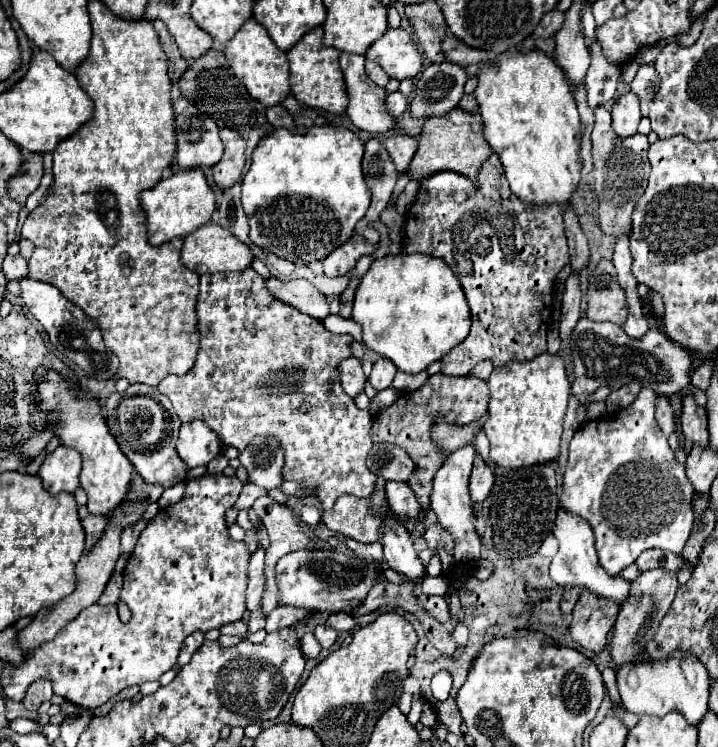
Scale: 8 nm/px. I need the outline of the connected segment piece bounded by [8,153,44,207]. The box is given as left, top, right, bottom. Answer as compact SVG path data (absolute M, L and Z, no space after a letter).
M32 153L30 159L22 161L20 171L16 175L12 175L12 179L8 179L8 195L16 203L20 203L24 207L28 195L38 189L42 173L44 173L42 155L40 153Z

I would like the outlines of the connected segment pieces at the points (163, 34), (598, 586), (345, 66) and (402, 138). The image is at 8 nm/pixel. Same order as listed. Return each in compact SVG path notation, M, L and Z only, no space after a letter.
M154 21L154 29L156 29L158 39L160 39L160 45L162 45L162 49L164 49L166 57L168 57L168 75L170 75L172 83L178 83L178 79L180 79L180 77L182 77L182 73L186 71L188 63L182 59L182 55L180 55L178 47L176 47L176 43L174 43L172 35L168 33L168 29L164 27L164 23Z
M562 511L556 521L556 527L554 527L554 537L560 543L558 553L554 555L554 559L550 563L550 577L554 583L558 583L562 587L584 587L584 589L592 591L594 595L614 599L618 603L624 601L624 597L628 597L628 581L624 581L620 577L608 577L606 571L600 567L598 555L594 549L594 533L586 521Z
M340 53L340 69L346 81L348 107L346 115L350 121L368 133L386 133L398 127L384 107L386 91L376 87L364 73L364 55Z
M394 131L390 137L386 137L386 149L392 155L392 161L396 163L396 169L404 173L418 149L418 139L406 131Z

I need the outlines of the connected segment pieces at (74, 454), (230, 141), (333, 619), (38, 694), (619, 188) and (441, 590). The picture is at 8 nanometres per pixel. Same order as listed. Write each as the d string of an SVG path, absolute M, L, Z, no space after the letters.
M60 445L58 449L46 455L38 471L38 477L42 479L44 489L52 495L62 491L74 493L80 487L78 483L80 469L82 469L82 455L72 447Z
M222 129L220 137L222 137L222 143L224 143L224 157L218 165L212 167L212 175L214 175L218 189L228 191L230 187L234 187L238 183L240 173L244 169L244 163L246 163L244 147L246 147L246 143L232 129Z
M342 611L342 613L332 613L332 615L328 617L326 625L330 625L330 627L336 629L336 631L350 631L350 629L356 625L356 621L354 621L354 617L352 617L350 613Z
M36 679L28 691L26 691L26 697L24 697L24 705L28 707L28 711L36 711L40 707L40 703L44 701L50 701L52 697L52 681L48 679Z
M604 105L594 109L594 131L592 131L592 157L594 157L594 191L600 203L598 219L600 227L606 235L624 235L630 231L630 215L634 211L636 201L644 193L648 183L648 137L636 133L632 139L622 139L612 131L612 117Z
M424 577L422 579L422 591L426 595L446 595L450 591L450 585L442 577Z

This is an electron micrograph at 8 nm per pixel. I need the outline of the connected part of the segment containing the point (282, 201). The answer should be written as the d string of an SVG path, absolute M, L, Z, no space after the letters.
M296 125L292 129L274 129L268 137L260 139L258 147L252 153L252 165L242 181L242 205L246 209L248 215L248 223L250 223L250 239L254 245L258 245L260 249L264 249L266 253L274 253L276 257L288 259L292 263L310 263L310 261L318 261L324 259L326 255L330 255L336 247L340 247L342 243L346 243L352 237L354 225L364 217L368 205L370 205L370 191L364 183L364 175L362 175L362 155L364 155L364 143L358 139L358 135L346 127L336 127L336 125L314 125L314 127L304 127L304 125Z

